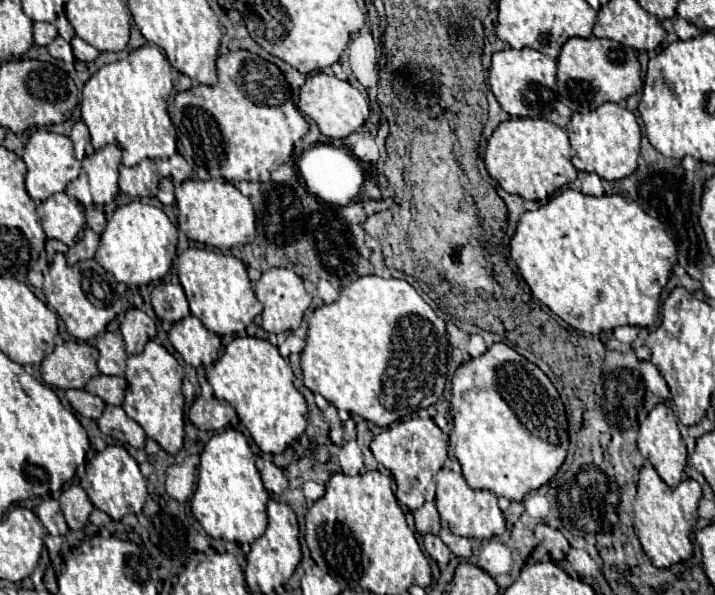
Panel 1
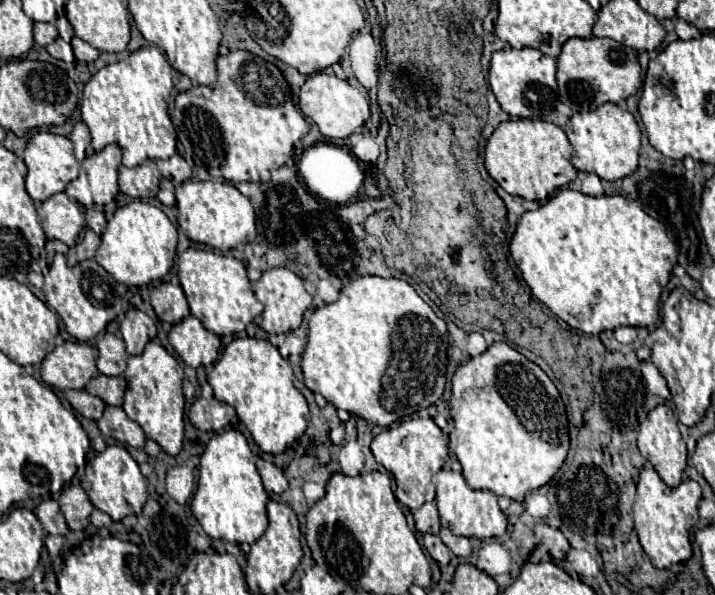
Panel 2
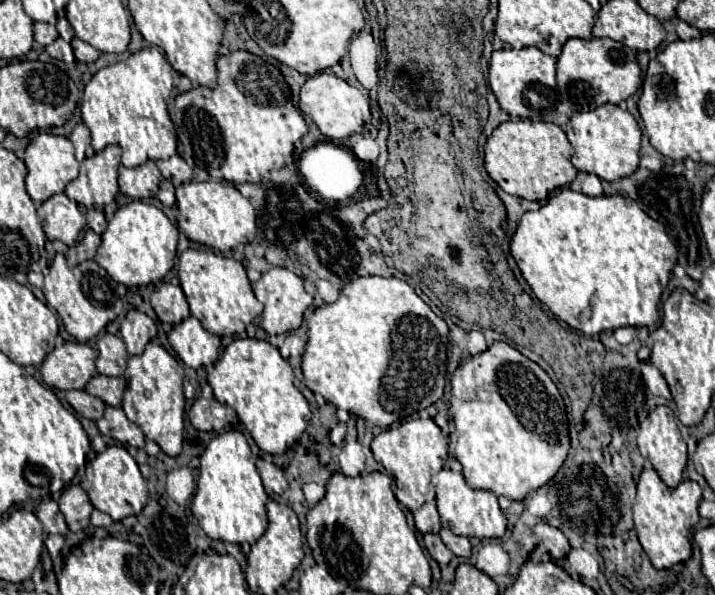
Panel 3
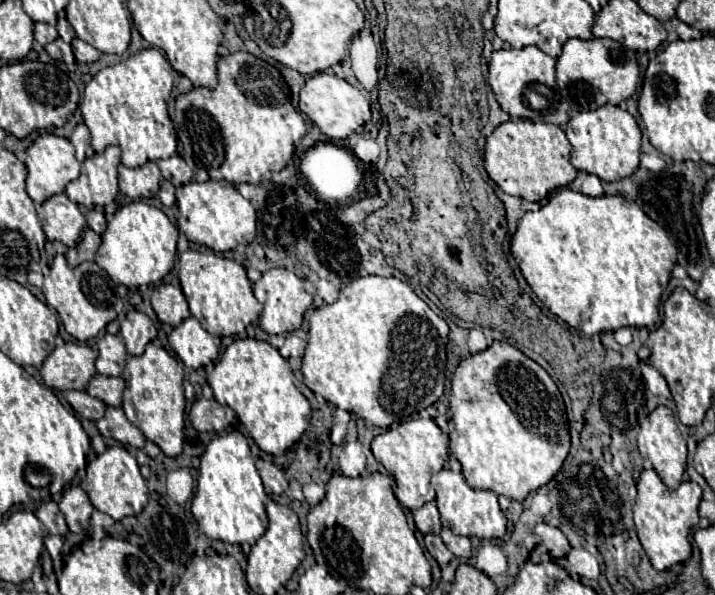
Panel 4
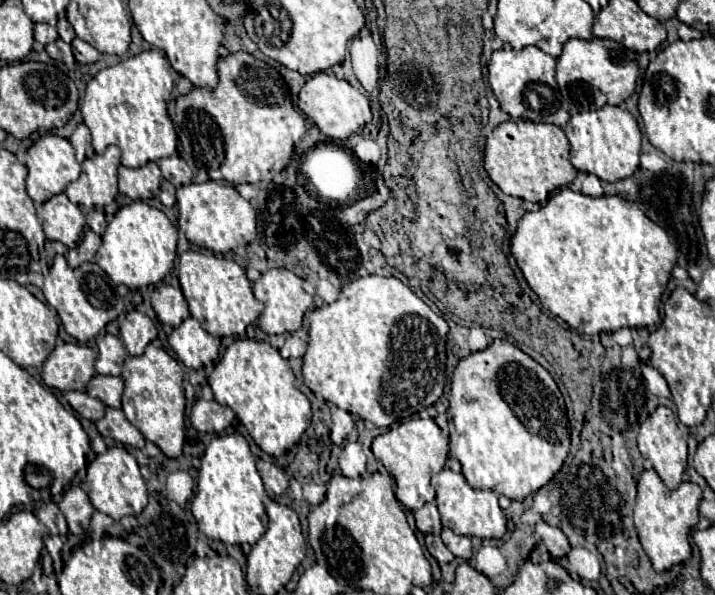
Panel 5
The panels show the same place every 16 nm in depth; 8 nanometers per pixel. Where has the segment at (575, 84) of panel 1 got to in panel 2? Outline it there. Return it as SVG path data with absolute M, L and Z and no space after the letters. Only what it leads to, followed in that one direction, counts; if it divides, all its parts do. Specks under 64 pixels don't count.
M570 38L558 56L558 94L560 102L574 112L588 112L606 102L622 102L642 86L636 52L610 38Z

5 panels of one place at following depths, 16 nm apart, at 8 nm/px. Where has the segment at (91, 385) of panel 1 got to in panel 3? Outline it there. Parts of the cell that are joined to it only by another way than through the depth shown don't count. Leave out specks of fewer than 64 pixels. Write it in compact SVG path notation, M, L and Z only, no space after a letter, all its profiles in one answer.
M98 374L86 384L86 392L104 400L108 406L120 406L122 404L124 388L126 388L126 380L122 376L110 378L110 376Z

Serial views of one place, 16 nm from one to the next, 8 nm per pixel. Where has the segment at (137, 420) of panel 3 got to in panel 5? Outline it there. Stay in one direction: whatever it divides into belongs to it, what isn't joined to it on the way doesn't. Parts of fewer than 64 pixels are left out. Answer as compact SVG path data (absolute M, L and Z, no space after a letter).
M148 344L142 356L128 356L122 378L126 384L122 394L122 410L126 418L166 456L180 456L184 446L186 398L182 388L182 368L178 366L178 362L164 348Z

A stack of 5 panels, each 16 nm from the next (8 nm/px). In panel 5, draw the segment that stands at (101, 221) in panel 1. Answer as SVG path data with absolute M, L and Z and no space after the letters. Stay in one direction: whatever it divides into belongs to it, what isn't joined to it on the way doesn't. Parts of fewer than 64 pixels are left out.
M92 210L86 214L86 222L88 226L96 232L96 234L104 234L106 232L106 218L104 218L104 212L98 212L98 210Z

